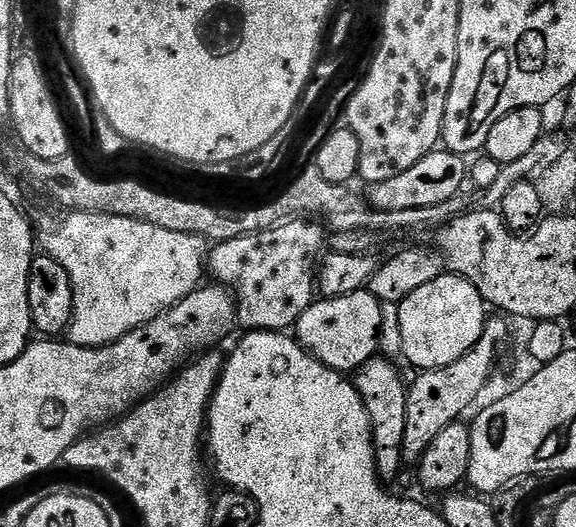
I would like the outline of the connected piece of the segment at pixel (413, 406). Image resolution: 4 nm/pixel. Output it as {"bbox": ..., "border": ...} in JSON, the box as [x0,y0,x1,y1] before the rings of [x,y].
{"bbox":[402,316,507,464],"border":[[[494,316],[489,319],[476,344],[456,364],[448,364],[448,368],[439,370],[423,370],[418,379],[409,383],[406,392],[406,415],[404,416],[404,444],[402,445],[402,460],[406,464],[417,464],[424,452],[428,452],[428,444],[444,432],[453,422],[459,421],[461,412],[471,399],[479,394],[480,388],[489,381],[495,373],[494,361],[498,358],[498,342],[506,338],[507,319]]]}

